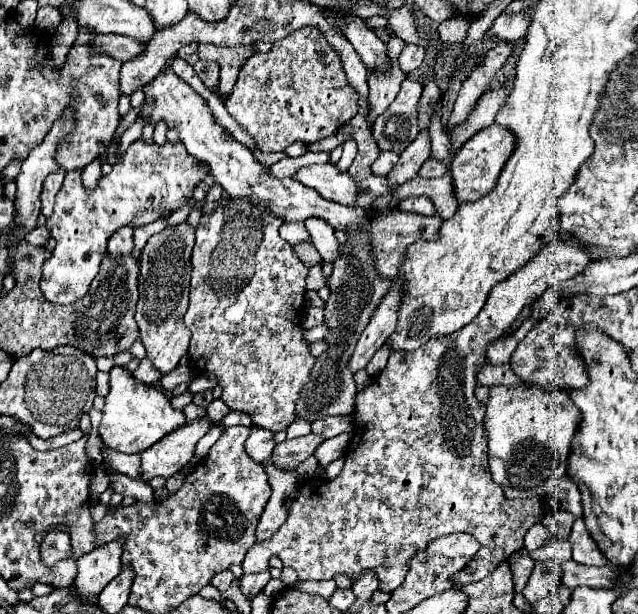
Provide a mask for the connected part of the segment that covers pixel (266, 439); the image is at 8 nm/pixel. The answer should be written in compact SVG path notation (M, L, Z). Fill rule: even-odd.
M252 426L250 438L246 440L246 452L248 452L256 462L262 462L262 464L268 462L274 446L276 446L274 432L262 430L260 426Z

